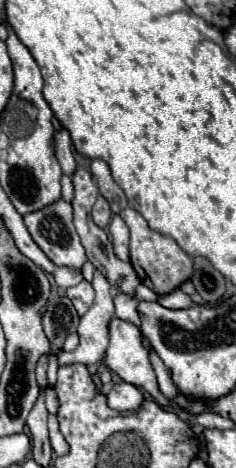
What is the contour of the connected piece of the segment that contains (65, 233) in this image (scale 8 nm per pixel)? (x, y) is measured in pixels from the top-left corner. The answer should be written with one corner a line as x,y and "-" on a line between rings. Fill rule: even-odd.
55,201
39,211
33,211
33,213
27,213
23,217
33,241
41,247
41,251
57,265
67,265
67,267
75,267
75,269
81,269
83,263
87,261
87,255
85,255
85,249
83,245
79,243
79,235
75,231
75,225
73,225
73,209
71,209
71,203
67,201

